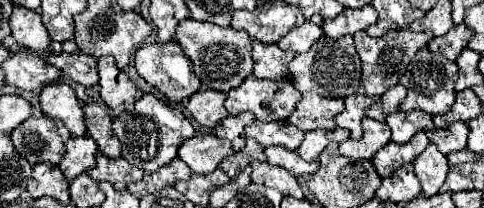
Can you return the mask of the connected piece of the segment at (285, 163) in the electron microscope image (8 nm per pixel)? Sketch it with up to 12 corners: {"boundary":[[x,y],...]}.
{"boundary":[[281,146],[265,148],[267,162],[293,176],[313,174],[315,162]]}

